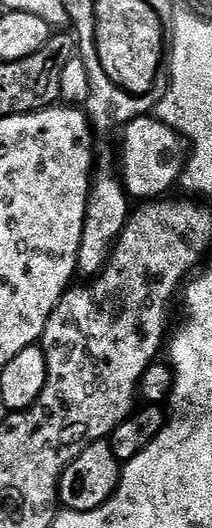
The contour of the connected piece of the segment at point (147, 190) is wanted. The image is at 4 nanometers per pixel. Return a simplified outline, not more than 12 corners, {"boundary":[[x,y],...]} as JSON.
{"boundary":[[155,116],[123,127],[118,169],[132,200],[160,200],[186,161]]}

